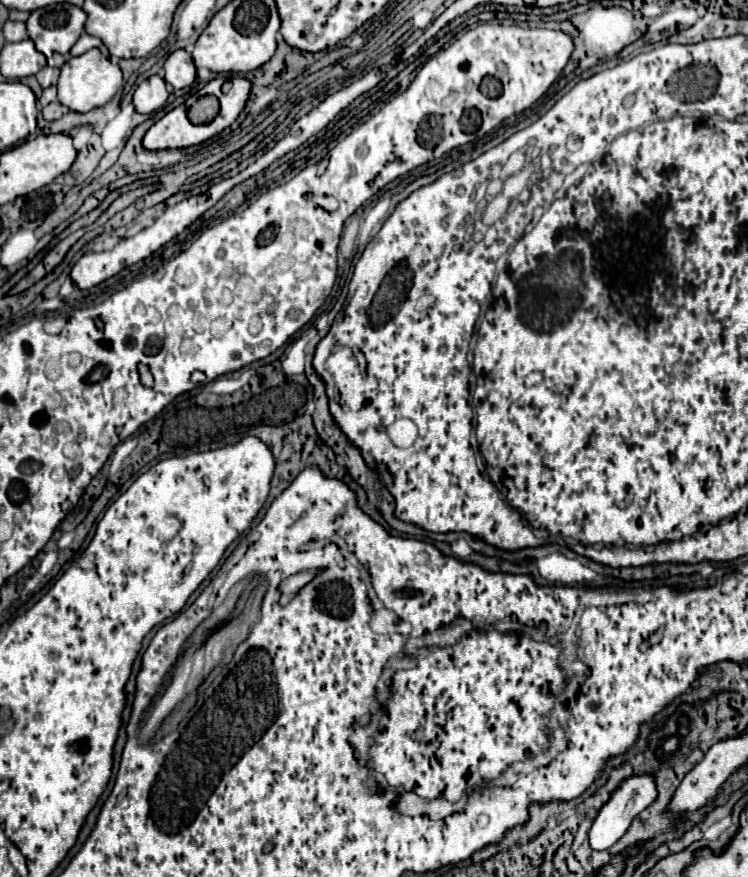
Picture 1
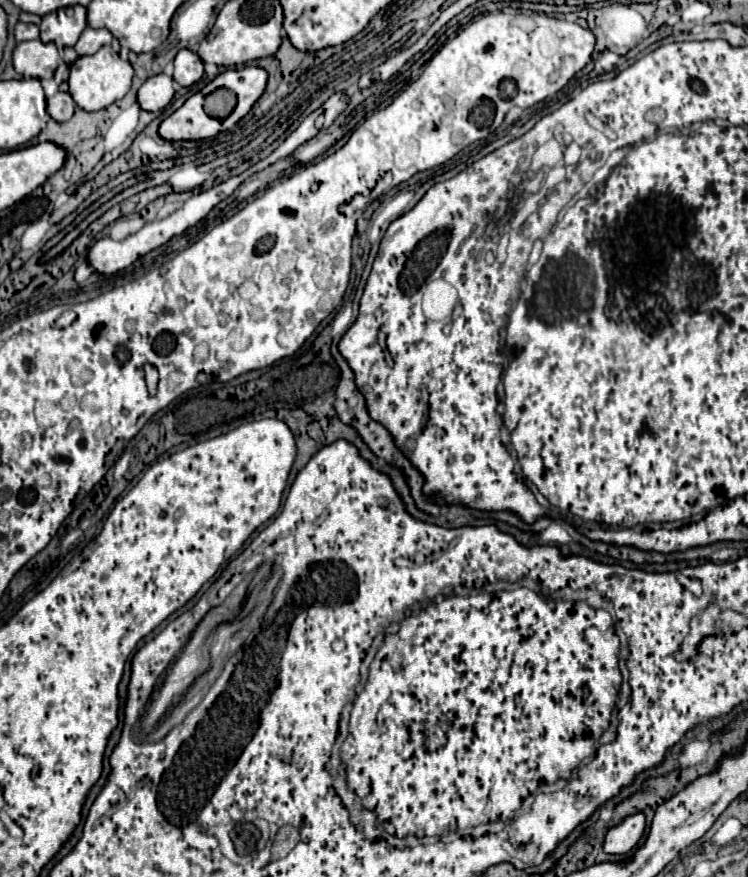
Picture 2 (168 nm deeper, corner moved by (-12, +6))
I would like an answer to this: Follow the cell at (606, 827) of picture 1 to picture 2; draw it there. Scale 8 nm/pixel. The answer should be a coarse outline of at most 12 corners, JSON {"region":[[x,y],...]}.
{"region":[[644,813],[608,829],[604,851],[628,853],[646,827]]}

